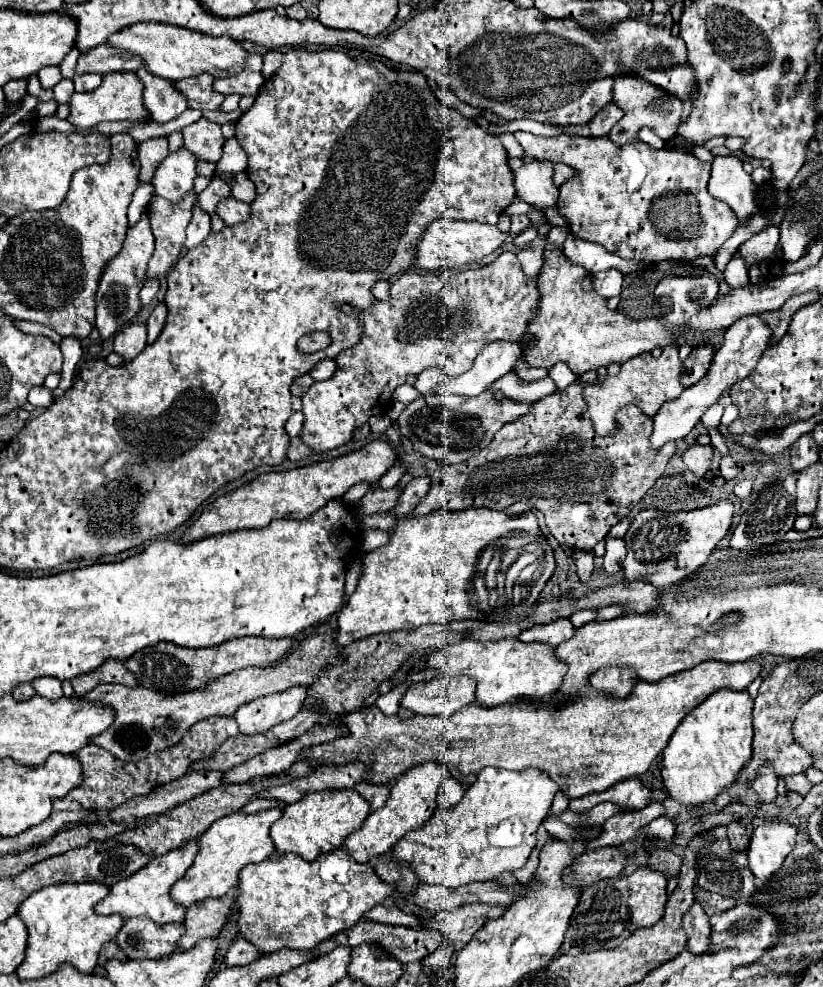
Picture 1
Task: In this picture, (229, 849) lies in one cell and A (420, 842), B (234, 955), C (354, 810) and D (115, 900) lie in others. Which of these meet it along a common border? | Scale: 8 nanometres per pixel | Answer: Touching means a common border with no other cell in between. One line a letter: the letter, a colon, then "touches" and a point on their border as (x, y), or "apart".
A: apart
B: apart
C: touches (270, 831)
D: touches (183, 876)

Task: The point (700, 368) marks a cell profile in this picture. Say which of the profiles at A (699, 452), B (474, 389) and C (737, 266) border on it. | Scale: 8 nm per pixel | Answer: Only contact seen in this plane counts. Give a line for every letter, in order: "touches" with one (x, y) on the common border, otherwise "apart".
A: apart
B: apart
C: apart

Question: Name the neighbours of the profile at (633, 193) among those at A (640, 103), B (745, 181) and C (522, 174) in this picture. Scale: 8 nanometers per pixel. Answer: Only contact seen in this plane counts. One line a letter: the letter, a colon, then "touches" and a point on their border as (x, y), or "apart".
A: touches (620, 144)
B: touches (718, 198)
C: touches (541, 160)

